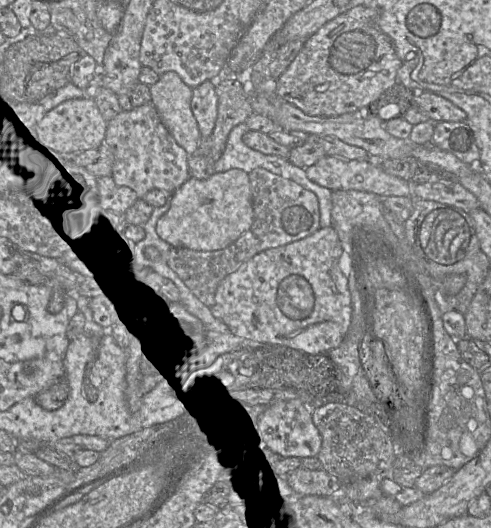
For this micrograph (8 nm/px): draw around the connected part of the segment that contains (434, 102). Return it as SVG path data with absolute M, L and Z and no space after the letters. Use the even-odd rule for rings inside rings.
M428 91L415 92L414 102L434 123L465 122L467 117L466 113L451 101Z

